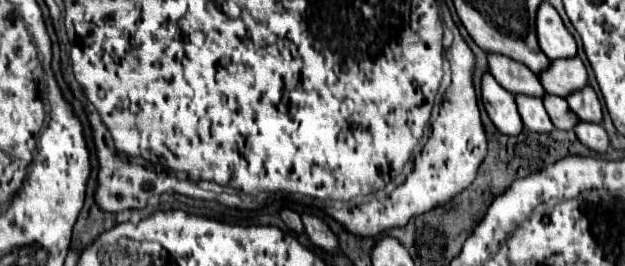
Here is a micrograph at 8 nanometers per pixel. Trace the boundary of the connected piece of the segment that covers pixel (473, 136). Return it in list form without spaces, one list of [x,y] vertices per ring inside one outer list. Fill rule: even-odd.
[[[455,31],[455,41],[453,41],[451,49],[447,51],[447,59],[451,63],[453,81],[443,95],[441,113],[430,127],[429,143],[415,157],[415,165],[413,165],[415,173],[411,173],[407,177],[407,183],[399,185],[387,197],[369,197],[367,201],[363,201],[363,209],[361,207],[353,207],[349,211],[345,209],[343,211],[345,217],[341,217],[341,213],[339,213],[337,221],[349,233],[353,233],[357,237],[377,237],[379,233],[383,233],[387,229],[405,227],[411,217],[433,211],[441,205],[447,205],[453,197],[457,197],[463,189],[467,189],[473,183],[477,169],[487,155],[487,135],[485,135],[485,127],[481,121],[477,93],[475,93],[475,85],[473,85],[475,55],[469,49],[469,45],[463,41],[459,31]]]

